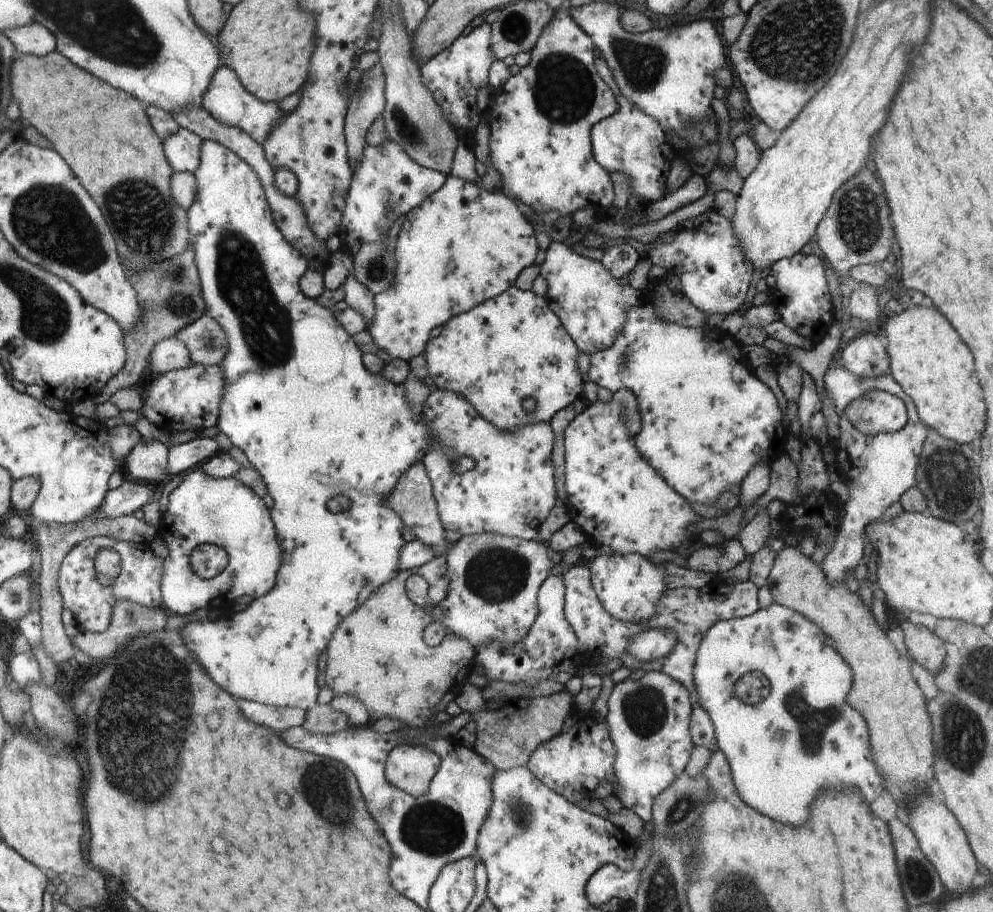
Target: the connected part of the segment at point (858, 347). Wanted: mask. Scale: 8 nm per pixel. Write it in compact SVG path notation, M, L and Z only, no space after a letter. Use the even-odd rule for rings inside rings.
M862 332L852 339L841 352L840 360L857 377L875 377L886 374L890 368L890 357L886 347L875 332Z

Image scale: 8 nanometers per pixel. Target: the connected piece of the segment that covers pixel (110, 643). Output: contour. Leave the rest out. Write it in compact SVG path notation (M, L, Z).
M118 599L113 606L111 621L108 628L103 633L91 633L88 631L77 631L74 636L70 637L72 646L82 650L84 654L102 662L110 656L114 656L124 644L128 644L128 638L132 640L138 634L153 633L155 630L162 630L166 624L166 617L170 612L164 607L158 610L149 610L140 605L136 605L128 599Z

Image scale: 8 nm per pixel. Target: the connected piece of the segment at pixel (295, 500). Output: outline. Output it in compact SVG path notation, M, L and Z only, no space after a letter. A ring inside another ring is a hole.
M204 140L200 146L200 164L192 172L196 180L196 200L186 211L186 224L188 232L192 236L190 247L194 250L195 266L201 282L202 298L207 306L207 314L224 329L227 334L228 350L221 367L224 371L225 387L220 405L220 414L217 427L224 432L233 446L242 449L251 466L260 473L264 480L269 495L273 498L273 507L269 509L271 521L275 528L276 540L286 550L280 558L280 570L276 574L274 588L262 596L253 600L246 610L236 614L228 614L220 619L207 619L203 617L189 623L181 629L181 640L184 641L188 654L200 664L212 680L222 686L228 694L236 698L246 698L254 702L280 707L300 707L310 710L317 705L319 695L318 658L326 650L334 630L338 628L341 620L350 616L360 605L368 600L368 597L378 590L383 584L390 582L400 572L400 550L407 543L403 532L406 530L403 518L389 507L387 498L395 489L396 483L403 472L416 461L420 461L425 452L435 443L435 435L423 422L421 412L416 412L408 406L404 386L388 382L381 373L373 375L364 368L361 352L354 343L354 339L340 326L331 309L318 304L315 299L308 298L300 289L300 279L308 271L306 258L296 248L292 248L276 228L272 210L268 206L262 184L256 172L240 159L232 150L220 145L218 142Z

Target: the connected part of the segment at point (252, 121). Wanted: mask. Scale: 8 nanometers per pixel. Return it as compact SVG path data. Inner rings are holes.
M221 65L208 86L208 90L202 94L202 106L217 122L224 125L240 128L260 145L268 138L272 126L278 122L278 118L286 116L286 112L280 109L280 102L262 102L256 96L252 96L236 77L236 72Z

